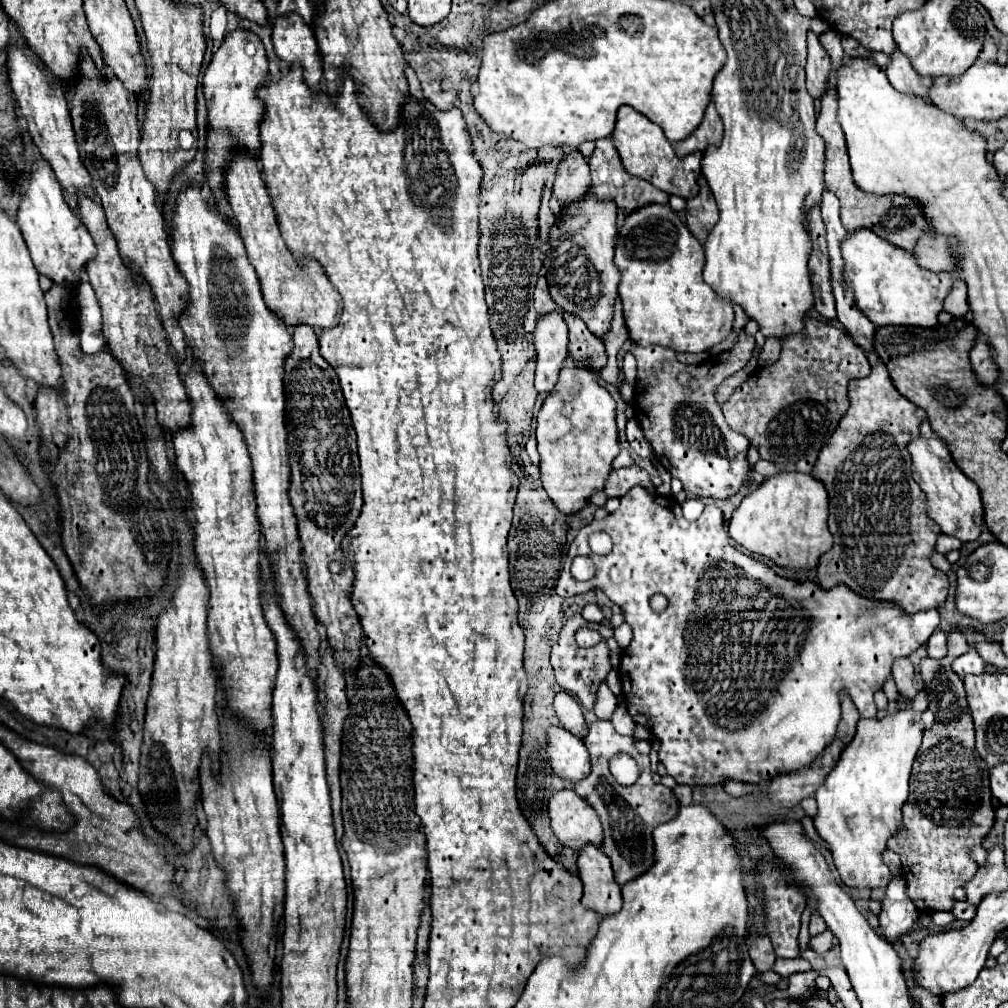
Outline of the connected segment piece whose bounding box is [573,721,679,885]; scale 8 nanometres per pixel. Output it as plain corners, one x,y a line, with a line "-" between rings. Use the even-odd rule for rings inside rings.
595,721
589,725
589,733
585,737
585,745
591,753
591,773
579,783
573,783
573,791
577,791
581,797
589,799
597,815
601,817
603,831
605,831
605,843
603,851
611,859
613,871
615,871
615,881
619,885
629,883
637,875
641,875
641,865
637,863
653,863
653,831
661,825
667,823
669,819
675,819
679,811
677,797
673,795
671,789
665,785
659,785
651,779
651,769
649,769
649,757
641,755
635,745
633,737
623,737
615,733
611,721
-
617,751
627,751
639,765
641,777
635,785
631,787
621,787
615,783
613,775
609,773
609,759

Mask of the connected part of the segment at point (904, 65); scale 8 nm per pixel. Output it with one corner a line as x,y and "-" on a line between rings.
895,49
891,53
891,61
887,63
885,73
889,77
889,83
897,91
915,93
915,95
919,95
923,99
929,99
927,93
929,93
929,87
931,87
933,79
931,77
917,75
917,71
913,71
913,65
909,63
909,59
899,49

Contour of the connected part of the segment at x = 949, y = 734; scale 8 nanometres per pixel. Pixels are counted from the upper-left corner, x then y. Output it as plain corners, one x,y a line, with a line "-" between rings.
969,709
951,719
935,719
937,723
953,723
959,727
943,727
943,729
925,729
923,743
917,751
913,771
911,771
911,793
903,805
903,829
897,835
889,837
887,849
895,851
901,857
901,875
907,881
907,895
915,903
915,907
923,913
929,911
951,911
953,907
953,891
965,885
977,871
975,861
969,857
969,849
973,845
981,845
983,837
989,833
995,821
995,809
991,805
991,789
989,789
989,765
975,751
975,731

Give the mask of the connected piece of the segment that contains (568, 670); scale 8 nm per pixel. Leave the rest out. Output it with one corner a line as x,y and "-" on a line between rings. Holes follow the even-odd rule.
575,615
571,617
563,627
561,627
561,633
559,633
559,641
553,645
553,651
551,651
551,665
555,669
555,677
557,677
557,683
571,695
575,695
581,705
585,709
593,709
595,701
597,701
597,689
599,685
605,681
607,673
611,671
611,661
609,661
609,647
607,647
607,639
613,637
613,629
611,627
605,627
605,625
597,625
597,623
587,623
581,615
-
581,627
589,627
589,629
595,629
601,633
601,641
591,647
591,649
581,649
577,643
575,643
575,631
581,629

